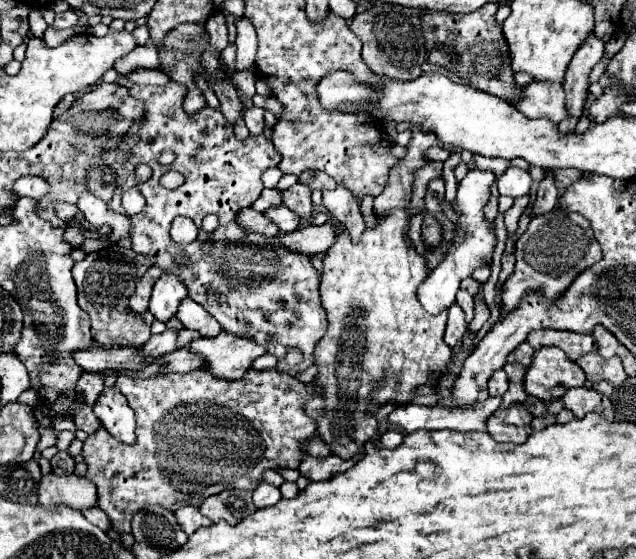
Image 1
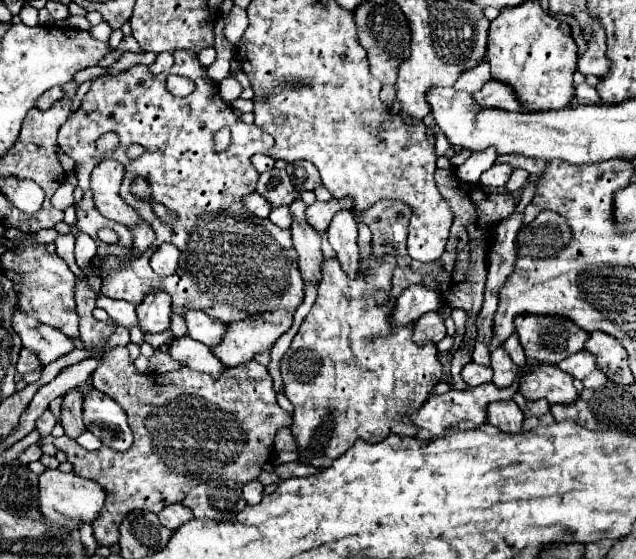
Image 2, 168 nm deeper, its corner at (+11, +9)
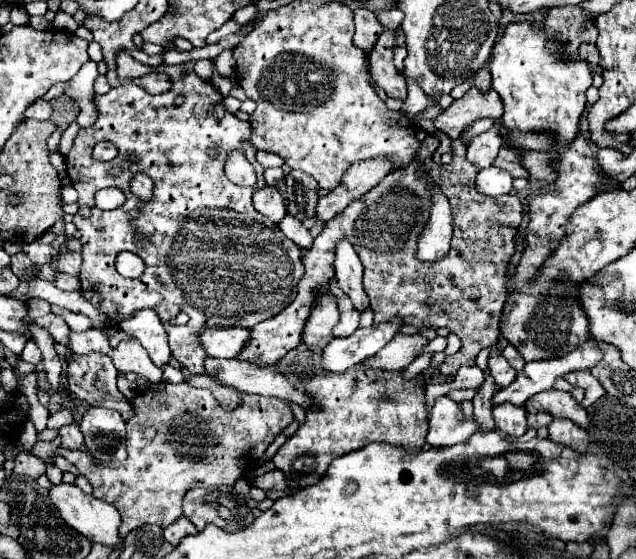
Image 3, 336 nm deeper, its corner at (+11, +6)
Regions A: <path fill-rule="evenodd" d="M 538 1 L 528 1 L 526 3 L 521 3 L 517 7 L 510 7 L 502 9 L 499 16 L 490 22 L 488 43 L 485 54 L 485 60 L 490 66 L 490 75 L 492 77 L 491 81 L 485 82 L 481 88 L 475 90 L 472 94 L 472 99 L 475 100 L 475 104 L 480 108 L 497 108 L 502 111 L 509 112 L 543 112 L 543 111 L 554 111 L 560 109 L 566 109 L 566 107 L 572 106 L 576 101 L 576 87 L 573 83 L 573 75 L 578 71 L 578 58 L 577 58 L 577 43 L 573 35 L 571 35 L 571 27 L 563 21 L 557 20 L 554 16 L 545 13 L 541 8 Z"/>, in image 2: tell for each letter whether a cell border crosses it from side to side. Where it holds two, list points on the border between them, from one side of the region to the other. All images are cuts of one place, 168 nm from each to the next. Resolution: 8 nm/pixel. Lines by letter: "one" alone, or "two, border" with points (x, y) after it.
A: two, border (492, 80), (504, 82), (512, 89), (522, 111)

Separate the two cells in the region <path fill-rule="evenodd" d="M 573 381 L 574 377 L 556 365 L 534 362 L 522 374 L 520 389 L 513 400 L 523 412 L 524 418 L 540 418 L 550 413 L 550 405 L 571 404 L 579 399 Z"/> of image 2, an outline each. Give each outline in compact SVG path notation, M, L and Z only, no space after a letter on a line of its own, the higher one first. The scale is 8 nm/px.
M534 362L522 374L518 392L528 401L545 399L550 405L571 404L579 399L573 381L574 377L556 365Z
M517 392L515 396L513 396L513 400L523 412L524 418L526 417L537 417L540 418L542 415L546 415L546 413L550 413L550 403L545 399L539 399L537 401L528 401L521 395L521 393Z

